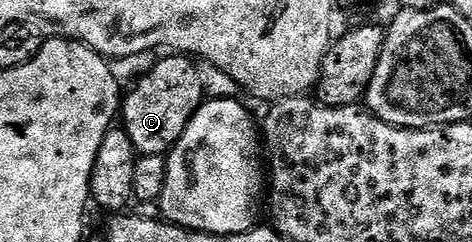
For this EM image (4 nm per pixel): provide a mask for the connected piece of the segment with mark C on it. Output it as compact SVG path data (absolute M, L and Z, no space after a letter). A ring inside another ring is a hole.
M167 54L159 59L153 70L149 70L149 74L137 81L128 96L126 93L121 104L121 127L129 134L140 157L166 157L181 134L185 134L193 114L205 103L203 78L199 70L200 65L192 57Z

